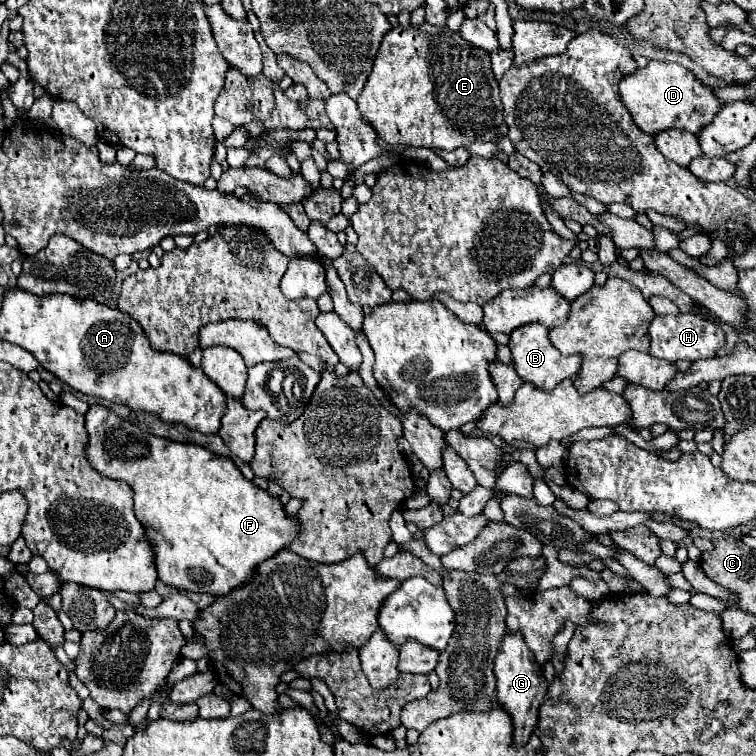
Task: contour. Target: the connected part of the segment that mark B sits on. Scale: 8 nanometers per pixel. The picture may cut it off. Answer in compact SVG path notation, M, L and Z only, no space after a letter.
M527 324L521 328L515 328L511 332L511 342L509 348L513 350L513 360L515 360L515 370L517 374L525 380L535 384L537 388L543 390L553 390L561 380L573 376L579 372L581 356L563 356L549 340L549 330L543 328L543 324Z

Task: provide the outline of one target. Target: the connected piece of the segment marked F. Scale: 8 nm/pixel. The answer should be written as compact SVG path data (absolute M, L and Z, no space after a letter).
M101 404L89 406L85 414L85 428L89 432L87 458L91 466L107 478L125 480L133 488L135 516L145 526L153 542L157 574L167 586L211 596L227 594L239 588L239 584L245 584L263 560L269 560L275 552L289 548L291 518L295 516L285 512L279 496L273 496L247 480L231 458L213 454L201 446L153 436L115 416Z

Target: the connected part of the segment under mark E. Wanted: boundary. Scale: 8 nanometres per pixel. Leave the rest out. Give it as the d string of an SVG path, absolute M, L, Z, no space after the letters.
M429 22L417 26L391 28L379 46L371 76L357 98L363 118L377 130L387 144L403 144L415 148L455 150L471 142L489 142L503 124L503 104L499 86L491 72L491 54L467 44L459 32L437 28Z

